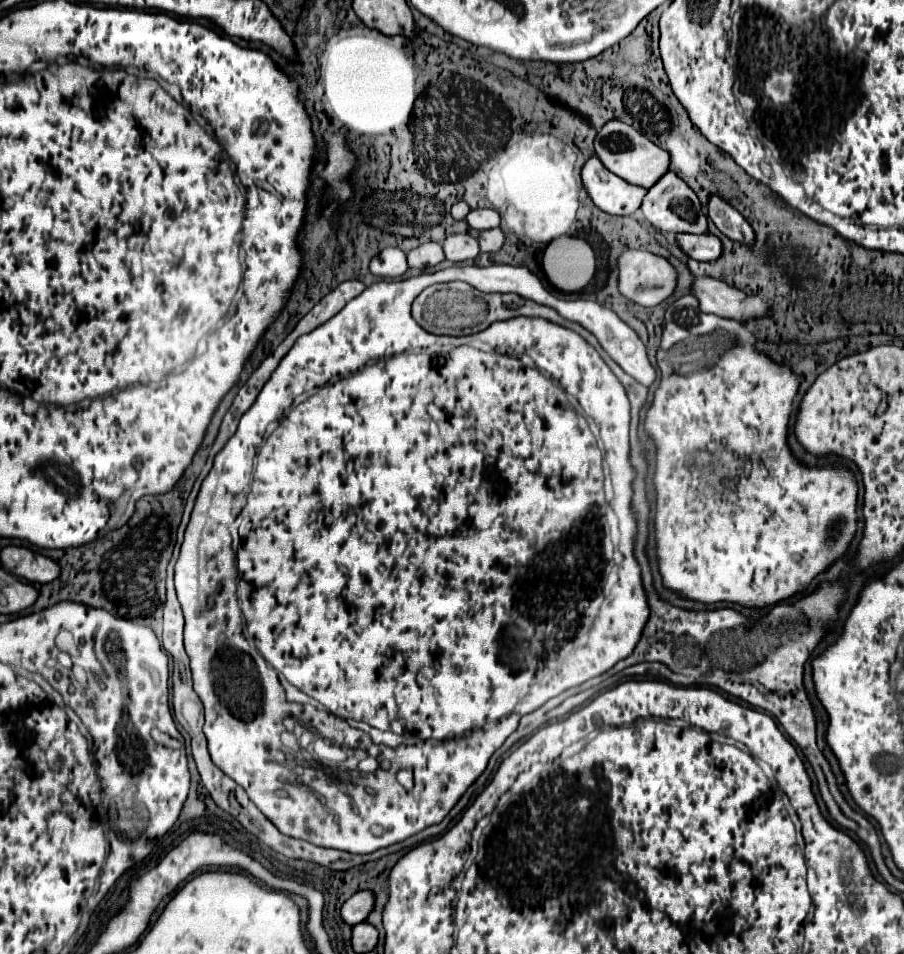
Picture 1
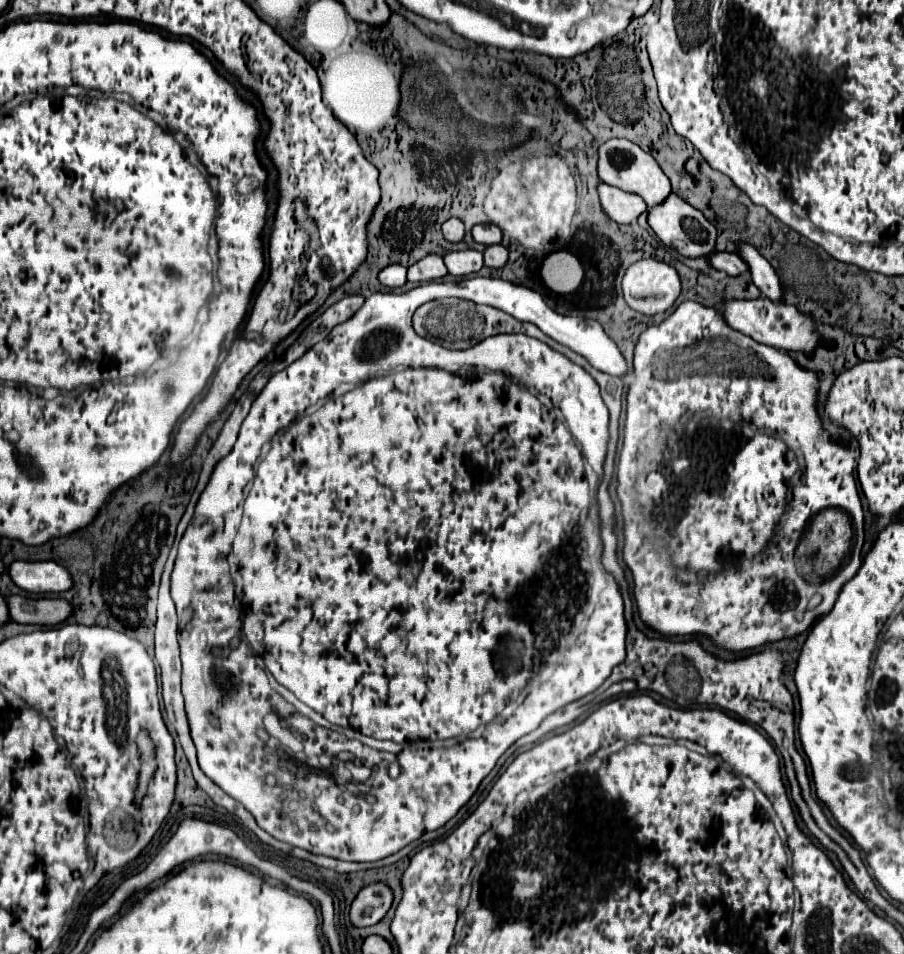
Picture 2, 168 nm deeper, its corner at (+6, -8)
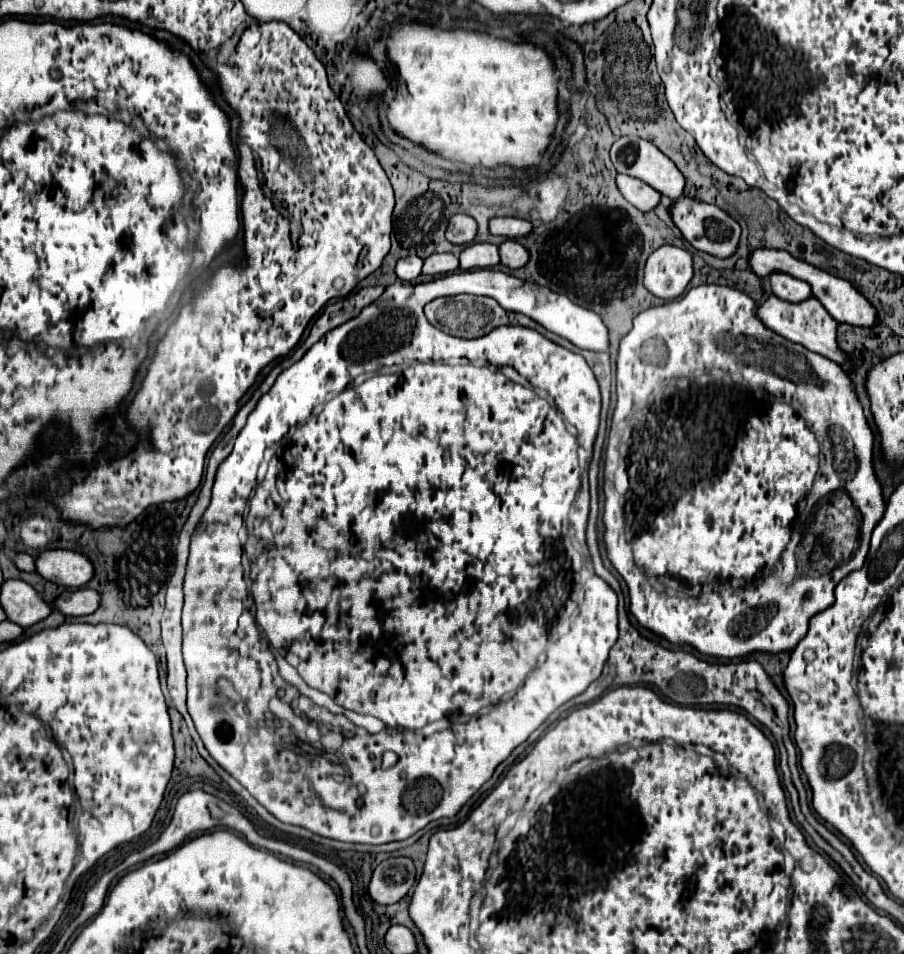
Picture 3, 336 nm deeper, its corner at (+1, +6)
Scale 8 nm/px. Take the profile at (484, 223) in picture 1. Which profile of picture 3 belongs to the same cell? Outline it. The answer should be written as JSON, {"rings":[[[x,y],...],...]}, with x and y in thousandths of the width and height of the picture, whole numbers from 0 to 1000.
{"rings":[[[544,229],[542,243],[549,247],[558,247],[562,252],[571,252],[584,247],[588,243],[588,235],[575,229]]]}

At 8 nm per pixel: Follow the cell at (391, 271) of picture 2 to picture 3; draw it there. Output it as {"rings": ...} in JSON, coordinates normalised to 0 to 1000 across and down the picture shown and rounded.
{"rings":[[[460,268],[445,270],[440,275],[440,279],[438,279],[438,287],[447,296],[458,296],[467,287],[467,277],[469,277],[469,273],[467,270],[460,270]]]}

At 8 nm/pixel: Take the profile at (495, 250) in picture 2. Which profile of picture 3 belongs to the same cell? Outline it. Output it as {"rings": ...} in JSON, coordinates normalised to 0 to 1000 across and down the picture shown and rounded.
{"rings":[[[560,252],[558,256],[553,256],[553,270],[555,270],[555,277],[562,281],[577,281],[584,277],[586,266],[571,252]]]}

